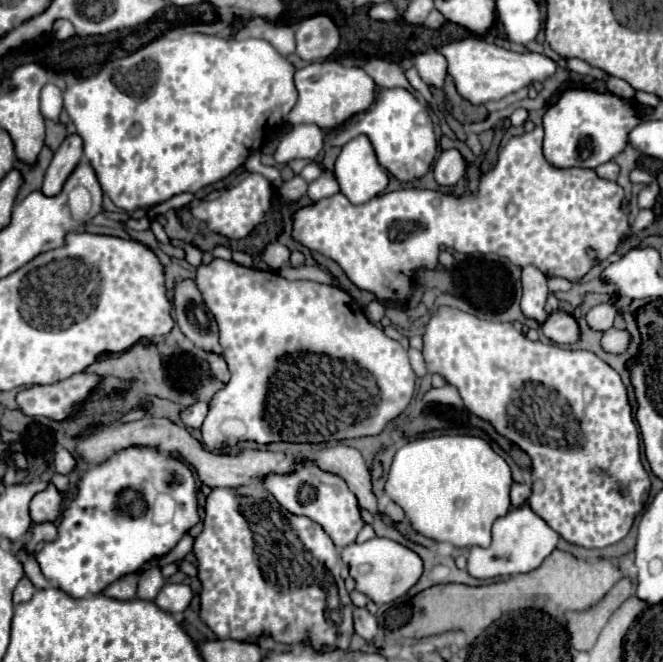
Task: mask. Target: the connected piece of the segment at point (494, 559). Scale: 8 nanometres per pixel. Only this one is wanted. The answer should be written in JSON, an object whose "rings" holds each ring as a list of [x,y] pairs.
{"rings":[[[528,505],[510,509],[504,517],[496,519],[492,525],[492,545],[490,547],[472,547],[468,553],[466,571],[476,579],[492,579],[504,575],[518,575],[536,569],[558,545],[560,535],[540,519]]]}

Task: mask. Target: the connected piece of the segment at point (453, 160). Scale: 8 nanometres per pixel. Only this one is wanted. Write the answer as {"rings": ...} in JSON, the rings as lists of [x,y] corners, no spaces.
{"rings":[[[458,149],[442,151],[434,163],[434,179],[442,187],[456,185],[466,175],[466,163]]]}

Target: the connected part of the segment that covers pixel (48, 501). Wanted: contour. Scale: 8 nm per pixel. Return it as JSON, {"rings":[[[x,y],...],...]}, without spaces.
{"rings":[[[50,483],[46,491],[38,493],[30,503],[30,517],[34,523],[56,523],[62,511],[62,495]]]}

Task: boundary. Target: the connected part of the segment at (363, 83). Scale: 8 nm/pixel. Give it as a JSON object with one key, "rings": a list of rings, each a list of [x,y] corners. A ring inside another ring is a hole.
{"rings":[[[336,61],[312,63],[304,69],[298,69],[294,83],[298,89],[298,103],[288,115],[288,125],[314,123],[322,129],[334,129],[352,115],[364,113],[376,101],[376,83],[372,77],[360,67],[342,67]]]}

